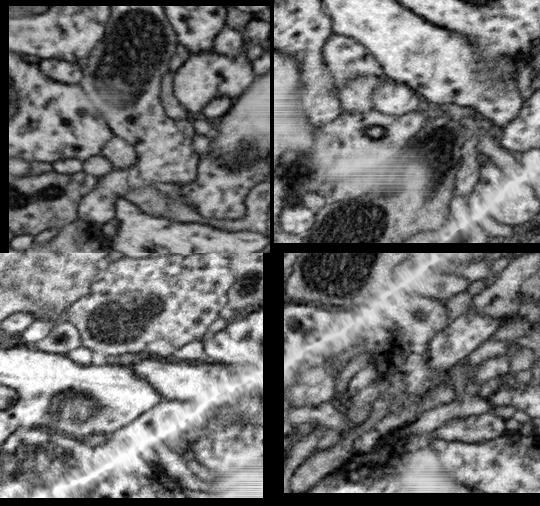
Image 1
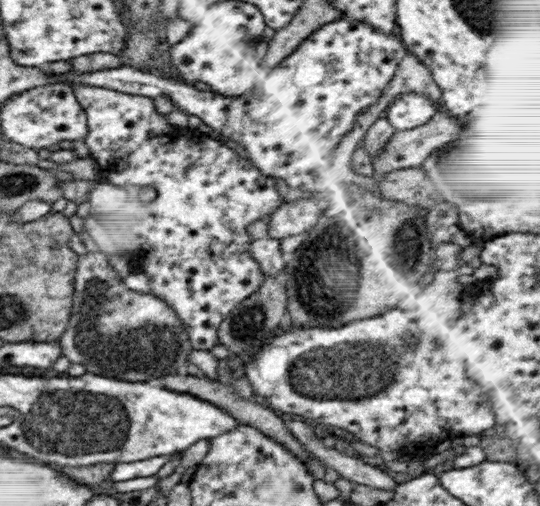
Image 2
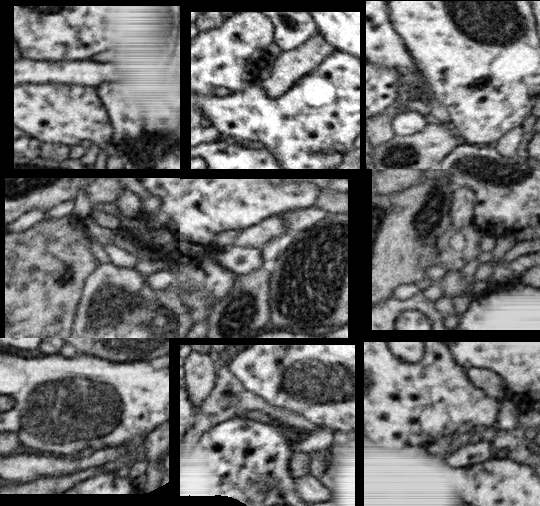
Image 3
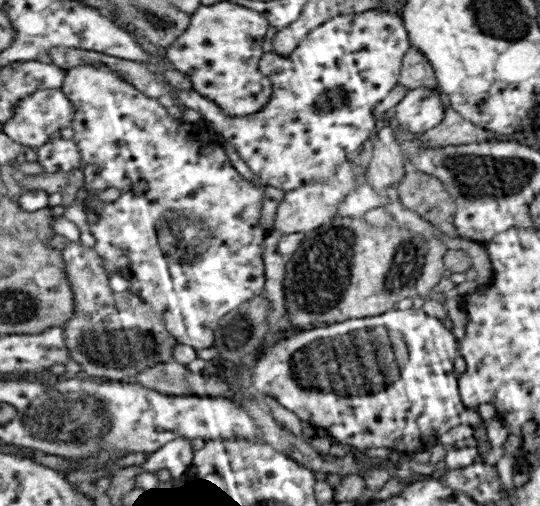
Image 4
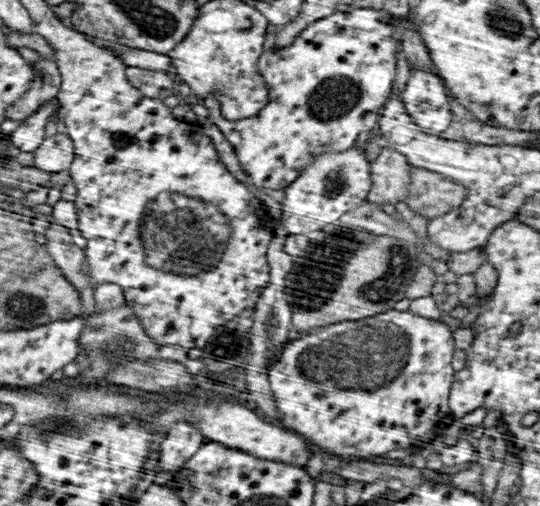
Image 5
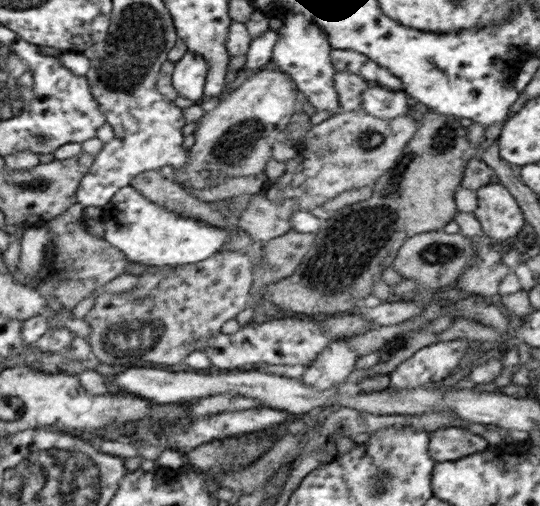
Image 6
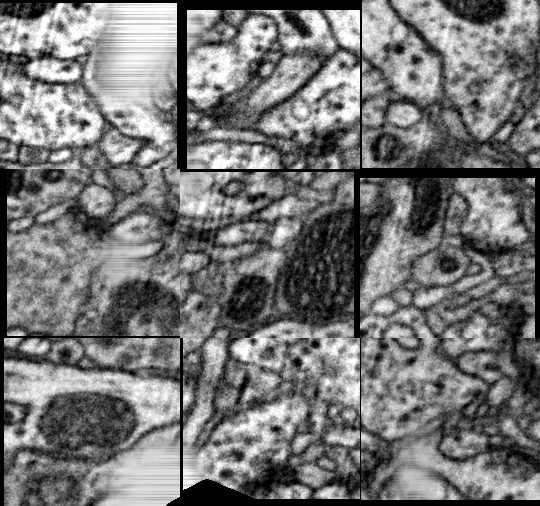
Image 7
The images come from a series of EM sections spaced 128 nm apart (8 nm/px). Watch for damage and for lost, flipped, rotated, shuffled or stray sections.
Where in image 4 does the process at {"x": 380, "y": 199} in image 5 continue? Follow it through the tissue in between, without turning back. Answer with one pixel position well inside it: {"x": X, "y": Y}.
{"x": 387, "y": 166}

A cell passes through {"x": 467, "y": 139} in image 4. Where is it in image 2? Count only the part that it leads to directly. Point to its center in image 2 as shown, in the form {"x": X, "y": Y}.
{"x": 410, "y": 149}

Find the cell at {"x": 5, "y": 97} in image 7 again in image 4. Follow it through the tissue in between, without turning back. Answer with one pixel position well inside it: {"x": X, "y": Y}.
{"x": 38, "y": 116}

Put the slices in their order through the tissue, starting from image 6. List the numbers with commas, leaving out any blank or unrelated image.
6, 1, 7, 3, 2, 4, 5

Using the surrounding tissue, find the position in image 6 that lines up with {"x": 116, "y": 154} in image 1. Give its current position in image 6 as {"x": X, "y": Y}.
{"x": 114, "y": 139}

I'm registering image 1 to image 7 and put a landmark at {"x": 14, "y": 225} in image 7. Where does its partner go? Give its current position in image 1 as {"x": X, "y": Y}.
{"x": 15, "y": 237}

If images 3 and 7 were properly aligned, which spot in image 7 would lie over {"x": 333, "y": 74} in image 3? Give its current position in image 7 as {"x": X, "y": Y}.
{"x": 337, "y": 66}

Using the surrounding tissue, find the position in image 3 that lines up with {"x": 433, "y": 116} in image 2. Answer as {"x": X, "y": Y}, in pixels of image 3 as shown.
{"x": 437, "y": 124}

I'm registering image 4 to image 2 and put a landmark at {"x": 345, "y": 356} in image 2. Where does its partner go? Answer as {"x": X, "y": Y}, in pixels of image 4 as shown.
{"x": 342, "y": 352}

